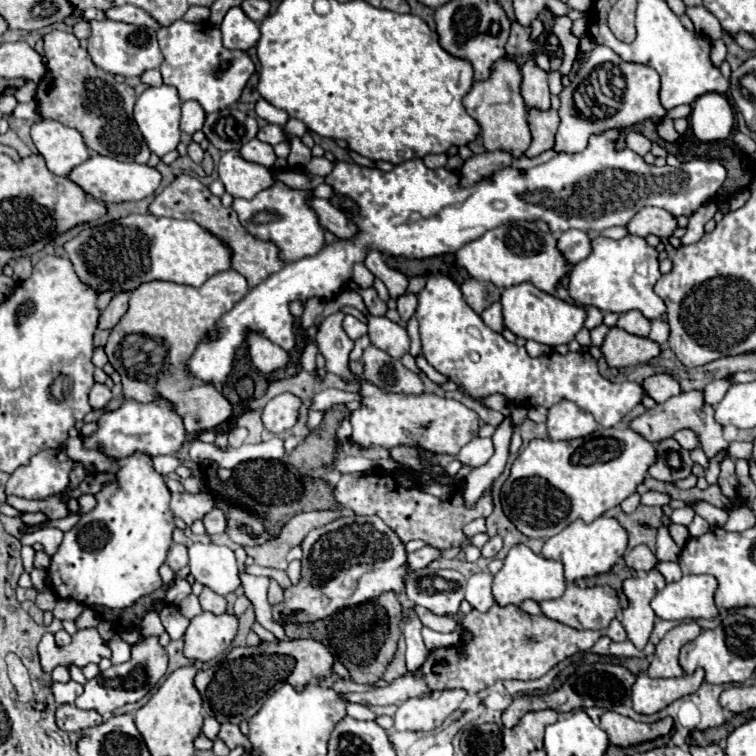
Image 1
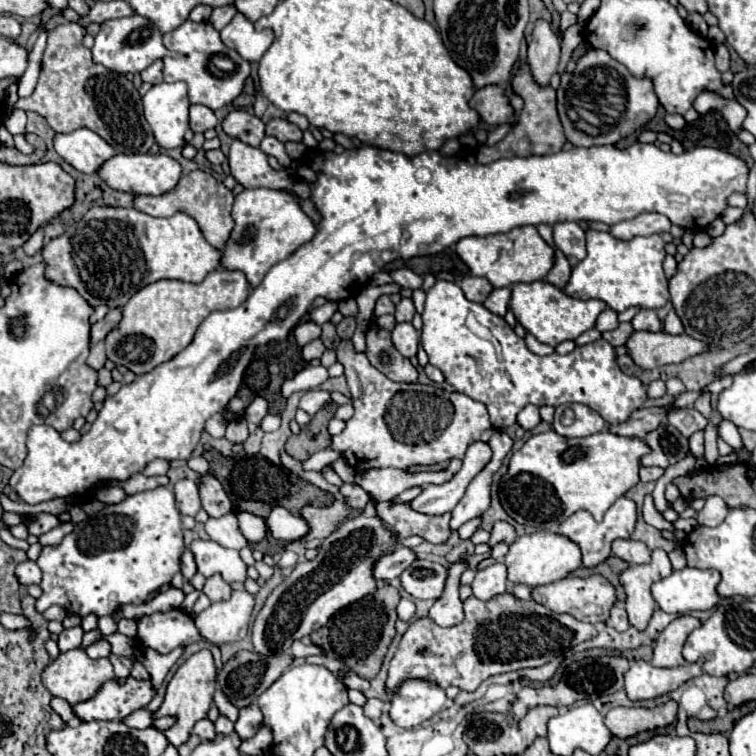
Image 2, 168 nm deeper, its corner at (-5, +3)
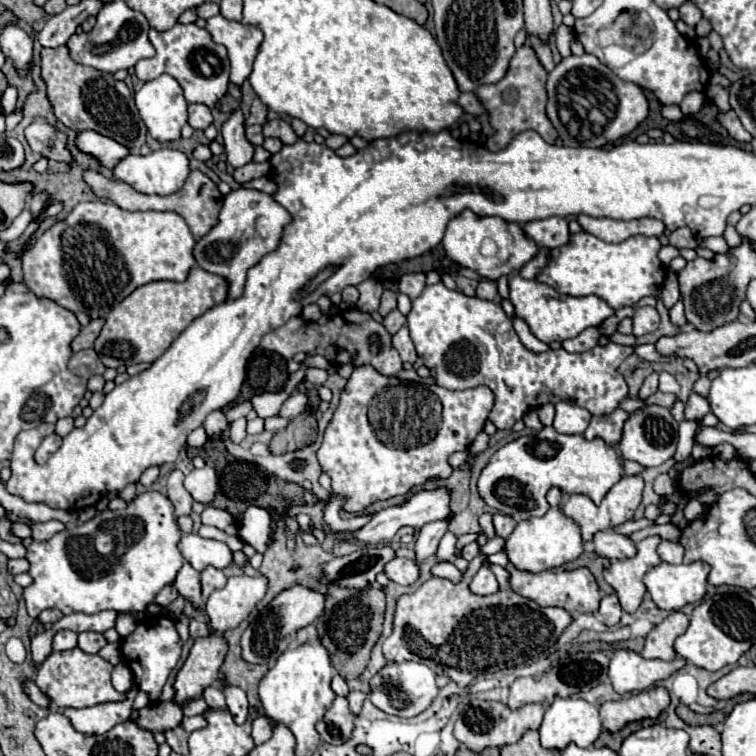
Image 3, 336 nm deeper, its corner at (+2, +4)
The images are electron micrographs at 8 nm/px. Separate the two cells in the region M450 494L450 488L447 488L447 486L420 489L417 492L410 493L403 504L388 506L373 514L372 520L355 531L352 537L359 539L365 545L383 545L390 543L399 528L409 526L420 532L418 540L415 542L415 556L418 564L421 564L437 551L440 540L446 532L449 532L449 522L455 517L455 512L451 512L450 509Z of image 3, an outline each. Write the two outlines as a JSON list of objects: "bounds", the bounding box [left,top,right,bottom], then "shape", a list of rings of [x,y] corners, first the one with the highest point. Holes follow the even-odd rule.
[{"bounds":[352,486,451,546],"shape":[[[440,486],[433,489],[420,489],[417,492],[410,493],[403,504],[388,506],[384,508],[384,510],[373,514],[372,520],[355,531],[352,537],[359,539],[361,543],[365,545],[374,546],[390,543],[399,528],[409,526],[415,531],[419,531],[425,524],[445,519],[451,514],[450,494],[450,488],[447,488],[447,486]]]},{"bounds":[415,512,455,564],"shape":[[[451,512],[447,518],[425,524],[419,529],[420,535],[415,545],[415,556],[418,564],[421,564],[429,556],[432,556],[438,549],[439,542],[446,532],[449,532],[448,525],[450,520],[455,517],[455,512]]]}]

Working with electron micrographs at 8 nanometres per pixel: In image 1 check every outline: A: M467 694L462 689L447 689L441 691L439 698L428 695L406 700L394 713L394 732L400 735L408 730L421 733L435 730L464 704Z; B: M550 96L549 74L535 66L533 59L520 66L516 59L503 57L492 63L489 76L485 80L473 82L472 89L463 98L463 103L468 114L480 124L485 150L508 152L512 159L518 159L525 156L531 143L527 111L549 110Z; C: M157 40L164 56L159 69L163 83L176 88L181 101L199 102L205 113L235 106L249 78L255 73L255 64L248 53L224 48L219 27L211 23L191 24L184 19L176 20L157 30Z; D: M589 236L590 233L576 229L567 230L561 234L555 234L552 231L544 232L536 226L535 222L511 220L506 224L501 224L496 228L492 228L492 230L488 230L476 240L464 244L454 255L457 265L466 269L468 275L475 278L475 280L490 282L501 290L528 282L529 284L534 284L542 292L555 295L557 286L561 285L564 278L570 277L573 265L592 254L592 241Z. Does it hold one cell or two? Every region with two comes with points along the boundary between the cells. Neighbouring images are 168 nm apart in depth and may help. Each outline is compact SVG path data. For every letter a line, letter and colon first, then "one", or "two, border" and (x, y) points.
A: one
B: two, border (521, 66), (520, 93), (527, 110)
C: one
D: two, border (558, 234), (556, 237), (557, 248), (572, 265)

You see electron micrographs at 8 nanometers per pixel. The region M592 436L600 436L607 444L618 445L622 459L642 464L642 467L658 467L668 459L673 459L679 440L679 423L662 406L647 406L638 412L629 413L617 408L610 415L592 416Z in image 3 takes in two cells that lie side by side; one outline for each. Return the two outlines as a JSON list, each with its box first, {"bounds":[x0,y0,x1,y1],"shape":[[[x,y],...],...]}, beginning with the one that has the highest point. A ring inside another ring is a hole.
[{"bounds":[618,406,679,467],"shape":[[[647,406],[630,413],[630,419],[624,424],[622,440],[619,441],[618,450],[622,459],[632,460],[642,464],[642,467],[658,467],[668,459],[673,459],[679,440],[679,423],[670,413],[670,409],[662,406]]]},{"bounds":[592,408,630,445],"shape":[[[617,408],[610,415],[592,416],[592,436],[600,436],[607,444],[617,445],[622,440],[624,424],[630,413]]]}]

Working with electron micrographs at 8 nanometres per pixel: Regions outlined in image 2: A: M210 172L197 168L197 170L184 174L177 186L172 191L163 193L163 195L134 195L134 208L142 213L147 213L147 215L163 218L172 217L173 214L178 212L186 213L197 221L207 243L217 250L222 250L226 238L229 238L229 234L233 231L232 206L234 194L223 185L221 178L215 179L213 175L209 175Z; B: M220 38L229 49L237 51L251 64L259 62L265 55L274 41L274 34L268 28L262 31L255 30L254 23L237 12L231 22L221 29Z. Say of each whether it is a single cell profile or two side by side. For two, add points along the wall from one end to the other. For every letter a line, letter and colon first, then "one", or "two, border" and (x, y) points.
A: one
B: one

